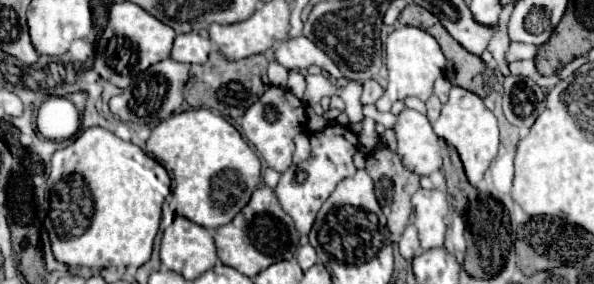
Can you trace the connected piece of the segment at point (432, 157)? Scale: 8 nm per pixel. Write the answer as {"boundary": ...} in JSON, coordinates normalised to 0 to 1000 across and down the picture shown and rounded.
{"boundary":[[[682,380],[667,419],[668,549],[678,585],[705,620],[722,620],[742,592],[739,486],[715,401]]]}

